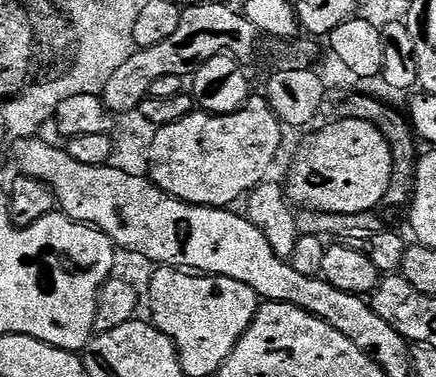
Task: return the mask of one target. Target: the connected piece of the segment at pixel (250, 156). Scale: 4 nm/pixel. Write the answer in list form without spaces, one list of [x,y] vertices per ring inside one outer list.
[[[252,97],[239,110],[231,114],[208,114],[193,112],[168,126],[156,129],[153,148],[151,149],[151,183],[161,188],[169,196],[194,206],[217,206],[231,208],[238,198],[246,199],[257,186],[262,186],[272,173],[271,165],[282,142],[284,125],[271,111],[266,97]]]

